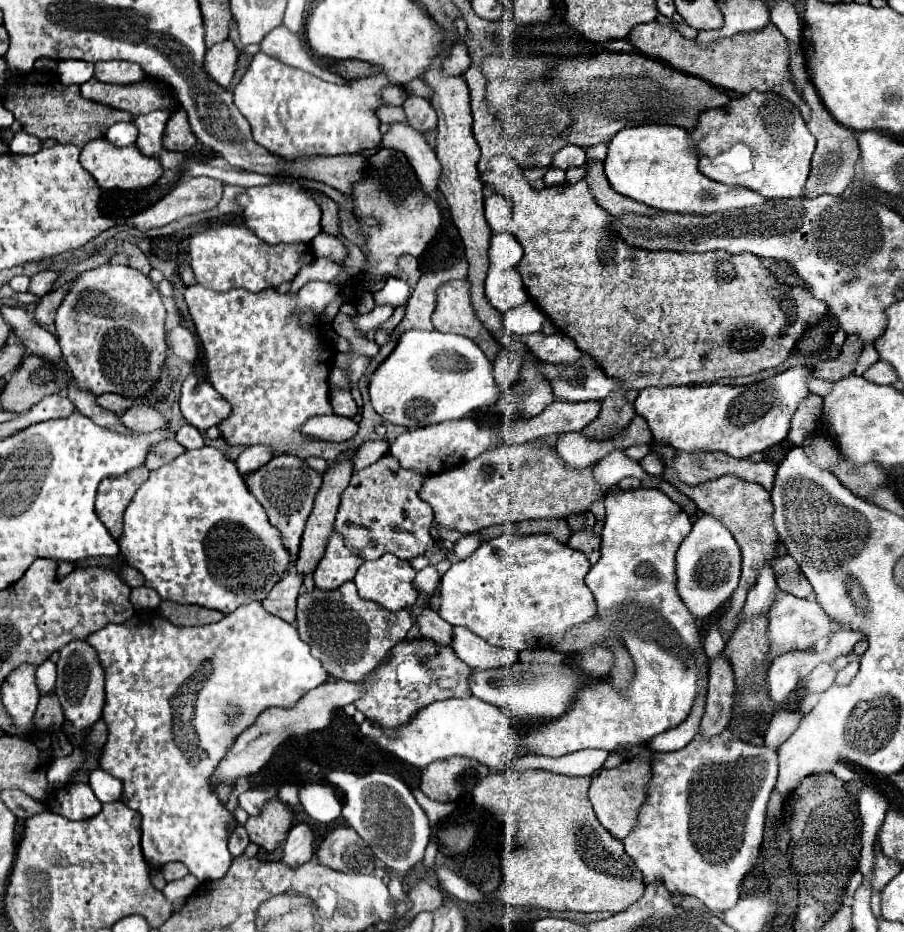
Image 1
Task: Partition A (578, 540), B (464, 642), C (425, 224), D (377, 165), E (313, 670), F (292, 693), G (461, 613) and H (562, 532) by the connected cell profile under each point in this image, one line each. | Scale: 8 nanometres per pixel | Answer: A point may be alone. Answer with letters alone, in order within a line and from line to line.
A
B
C D
E F
G
H

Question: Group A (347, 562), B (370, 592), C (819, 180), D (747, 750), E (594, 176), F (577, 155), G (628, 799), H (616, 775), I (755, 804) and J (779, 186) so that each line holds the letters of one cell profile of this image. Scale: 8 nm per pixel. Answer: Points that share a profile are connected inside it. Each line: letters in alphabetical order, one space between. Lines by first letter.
A
B
C
D I
E
F
G H
J

